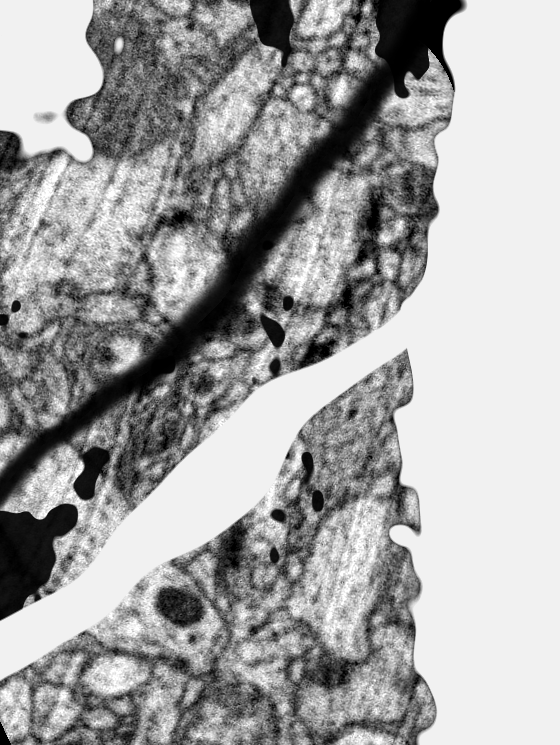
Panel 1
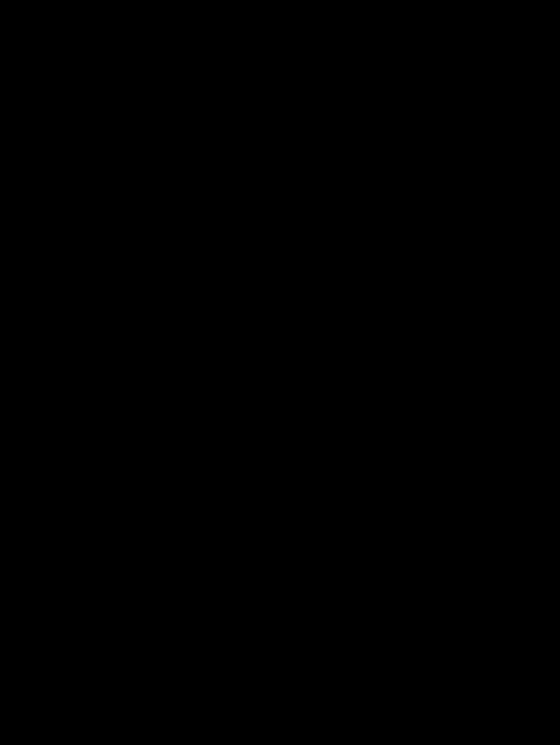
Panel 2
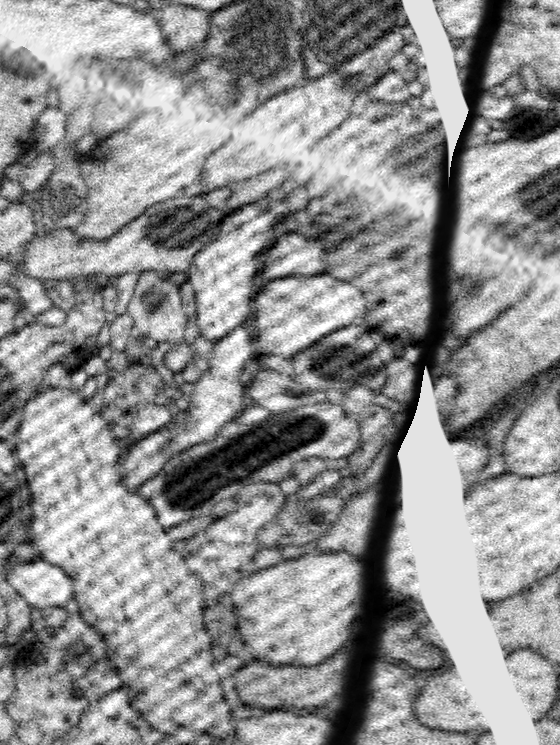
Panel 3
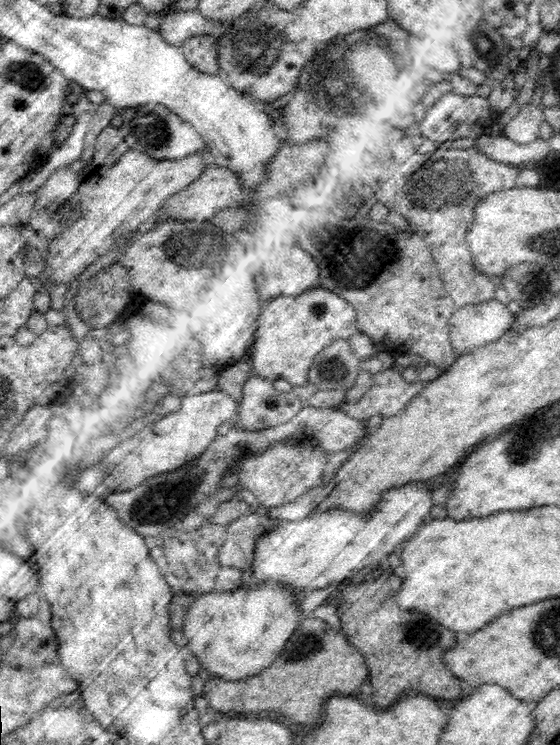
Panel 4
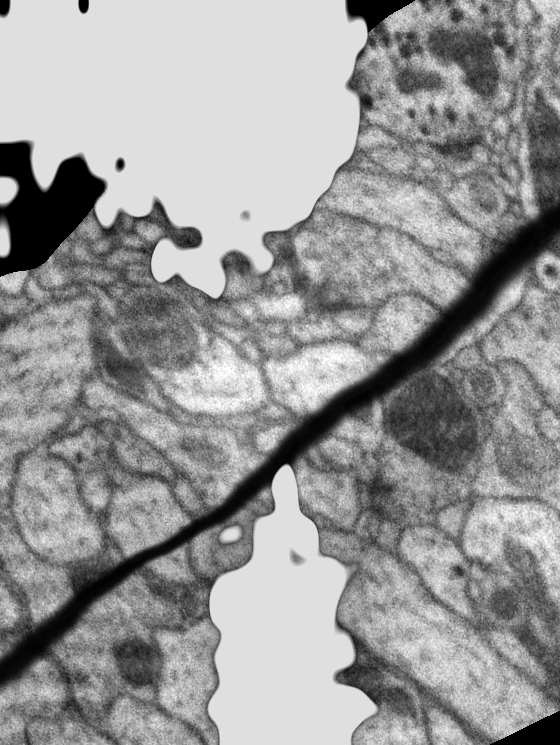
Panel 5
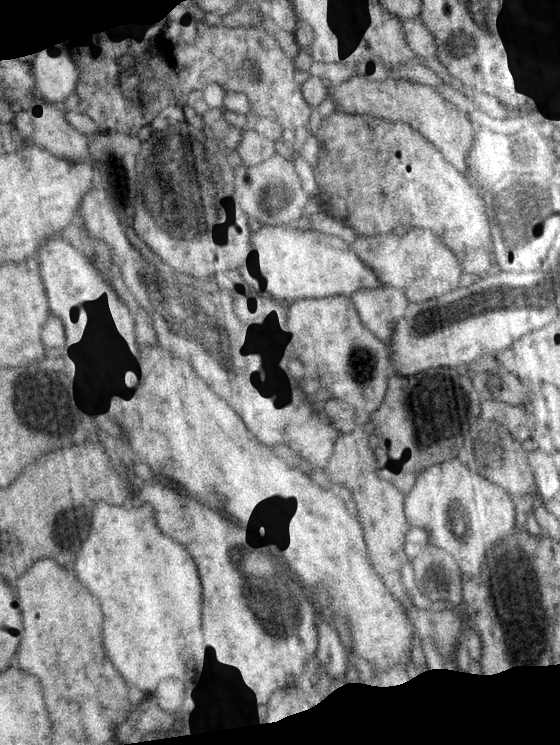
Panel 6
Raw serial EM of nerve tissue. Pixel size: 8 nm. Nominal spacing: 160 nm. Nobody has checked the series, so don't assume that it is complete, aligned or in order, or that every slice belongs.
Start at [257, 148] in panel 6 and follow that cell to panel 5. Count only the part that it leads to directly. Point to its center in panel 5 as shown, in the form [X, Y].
[234, 282]

